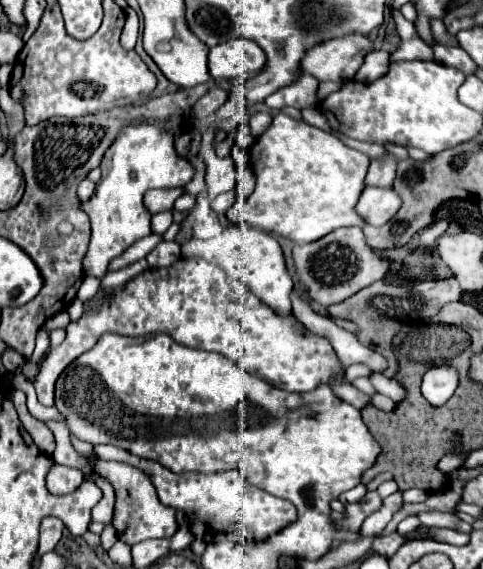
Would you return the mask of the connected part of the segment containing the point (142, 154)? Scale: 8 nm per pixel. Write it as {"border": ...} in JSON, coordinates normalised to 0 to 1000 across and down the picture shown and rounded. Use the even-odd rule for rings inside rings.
{"border":[[[304,216],[259,220],[213,272],[209,318],[201,322],[188,353],[172,357],[172,371],[180,371],[188,392],[186,424],[172,455],[178,485],[213,489],[234,453],[313,409],[313,374],[296,360],[296,343],[308,332],[375,329],[400,315],[400,290],[362,265],[362,237],[371,234],[375,227],[342,230]]]}

